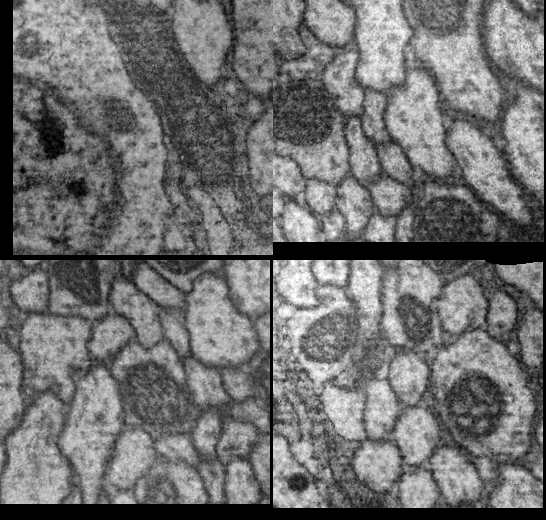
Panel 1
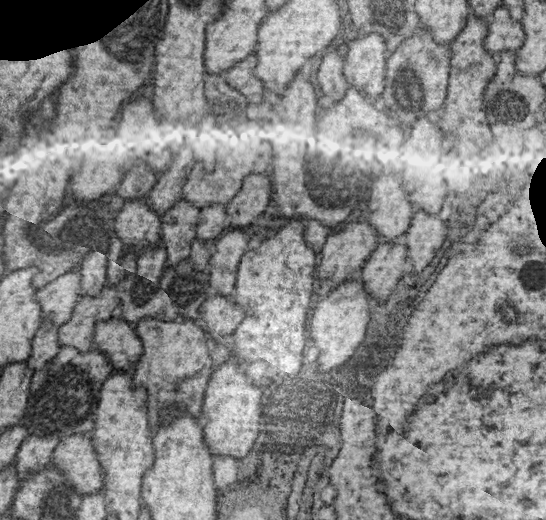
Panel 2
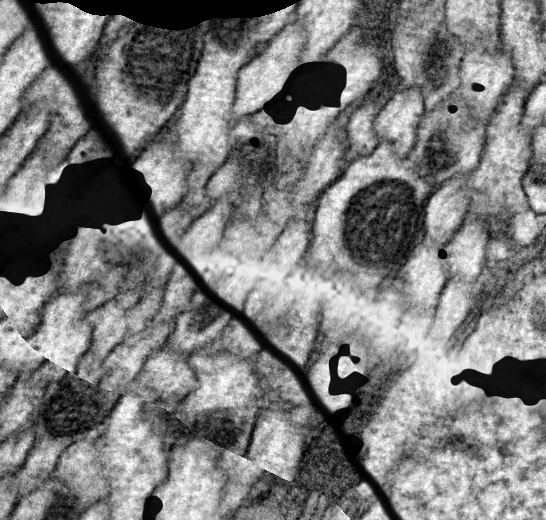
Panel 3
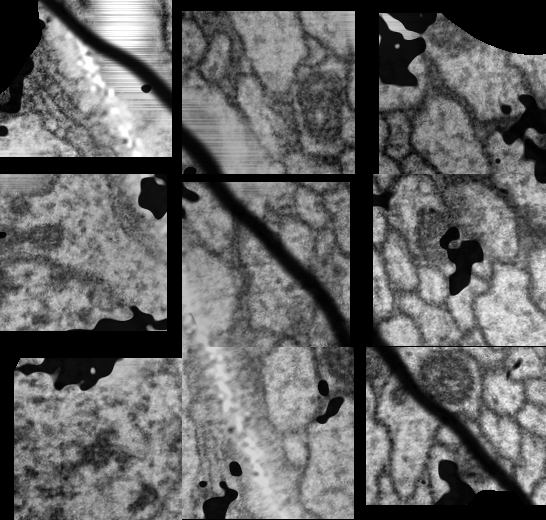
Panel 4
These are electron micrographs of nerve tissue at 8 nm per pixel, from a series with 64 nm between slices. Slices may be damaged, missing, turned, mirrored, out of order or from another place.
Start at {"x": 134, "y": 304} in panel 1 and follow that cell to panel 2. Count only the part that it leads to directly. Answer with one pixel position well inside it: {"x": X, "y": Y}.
{"x": 78, "y": 333}

